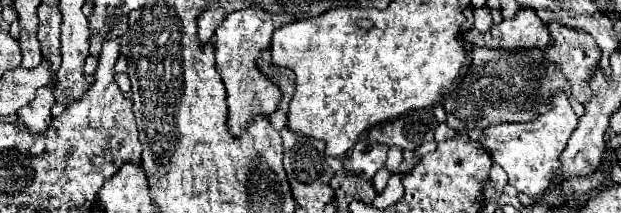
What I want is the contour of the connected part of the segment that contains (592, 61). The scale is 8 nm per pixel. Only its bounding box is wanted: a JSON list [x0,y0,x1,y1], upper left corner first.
[544,22,602,104]

